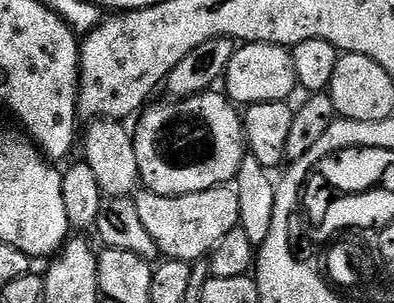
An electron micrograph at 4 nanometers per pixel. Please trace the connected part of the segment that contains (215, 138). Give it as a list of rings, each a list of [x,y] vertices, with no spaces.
[[[219,90],[198,92],[195,96],[171,98],[168,101],[168,104],[152,103],[138,117],[139,125],[134,125],[133,128],[137,170],[142,187],[162,196],[184,196],[230,185],[241,170],[243,157],[249,152],[240,109]]]

